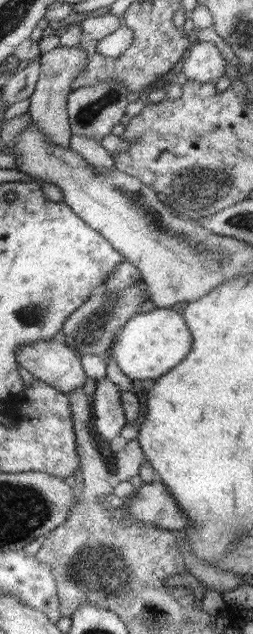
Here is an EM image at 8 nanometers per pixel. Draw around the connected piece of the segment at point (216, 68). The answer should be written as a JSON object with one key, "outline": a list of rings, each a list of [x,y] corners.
{"outline":[[[196,42],[195,46],[183,56],[182,72],[187,79],[197,79],[199,82],[217,82],[224,73],[225,60],[223,60],[219,50],[210,42]]]}

